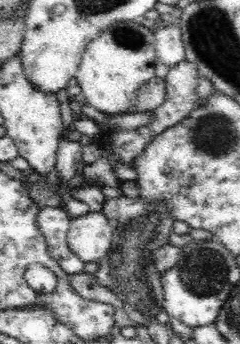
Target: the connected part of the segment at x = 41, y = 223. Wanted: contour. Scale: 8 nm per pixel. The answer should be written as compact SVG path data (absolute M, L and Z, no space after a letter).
M43 206L36 215L36 224L39 231L44 234L49 255L61 266L61 269L69 275L75 275L82 271L85 263L69 249L66 240L71 220L63 206Z

